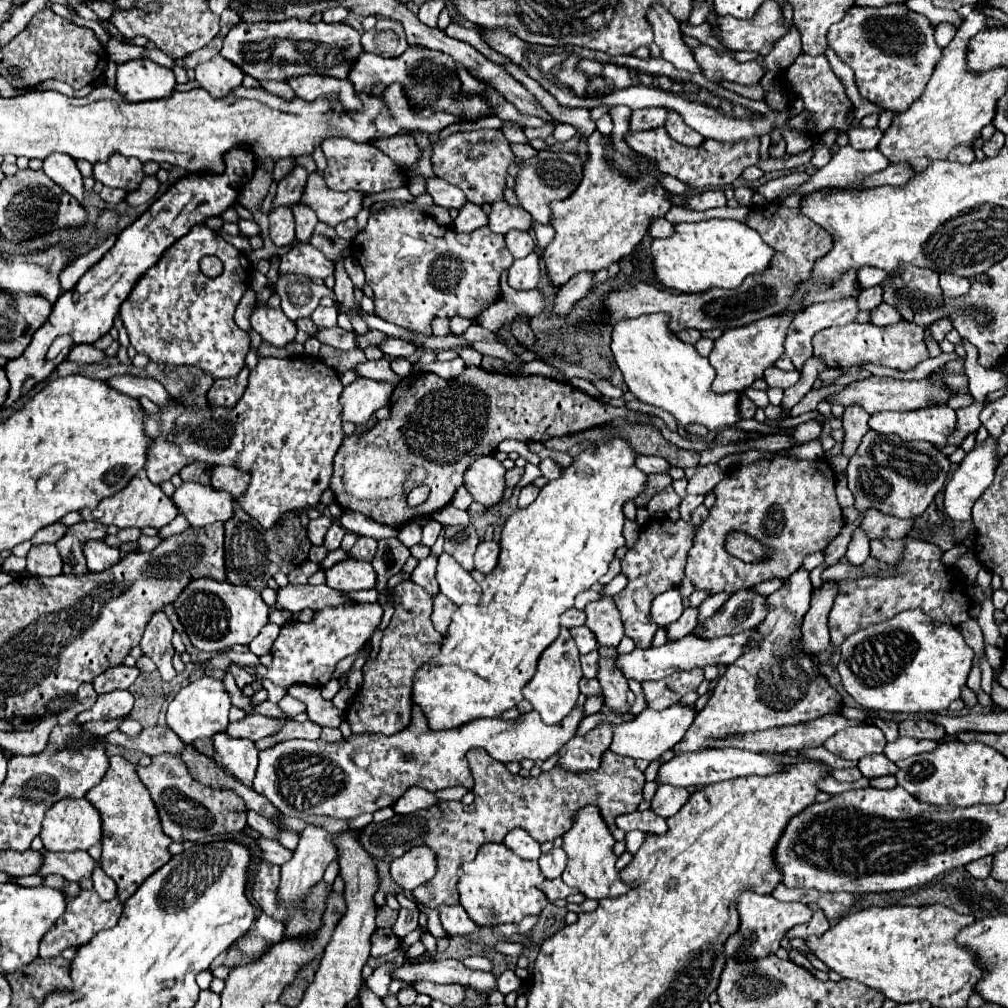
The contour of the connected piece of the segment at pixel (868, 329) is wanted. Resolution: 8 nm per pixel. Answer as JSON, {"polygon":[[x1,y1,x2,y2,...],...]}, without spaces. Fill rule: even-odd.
{"polygon":[[901,321,889,327,877,327,873,323,851,323,845,327,829,327,813,337,815,357,825,363,825,367,843,369,863,363,883,365,895,371,911,371,917,363,929,359,929,349,923,341,923,327]]}

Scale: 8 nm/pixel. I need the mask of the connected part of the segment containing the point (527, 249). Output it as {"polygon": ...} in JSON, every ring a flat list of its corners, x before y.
{"polygon":[[509,231,505,235,505,243,515,259,521,259,523,255,529,255,531,251,535,251,535,239,525,231]]}

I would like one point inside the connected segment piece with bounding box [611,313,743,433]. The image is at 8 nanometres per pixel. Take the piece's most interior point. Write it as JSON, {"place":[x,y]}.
{"place":[659,369]}

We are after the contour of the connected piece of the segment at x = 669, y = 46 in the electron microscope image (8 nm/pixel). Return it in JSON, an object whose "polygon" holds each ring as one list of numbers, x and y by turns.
{"polygon":[[653,7,649,11,649,23,653,23,655,43,659,45,665,61,673,63,673,67,679,71,703,73,703,69,693,57,693,51,683,43,683,33,677,19,667,15,663,7]]}

